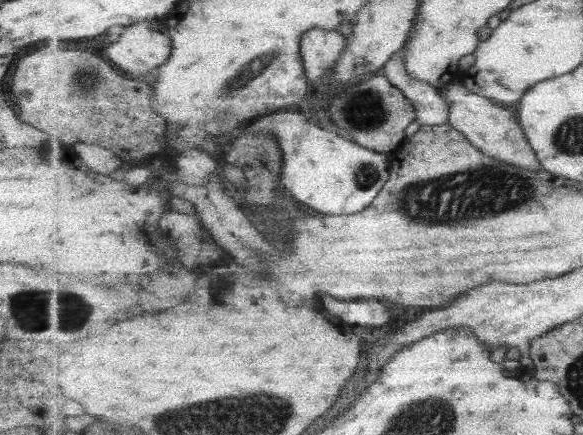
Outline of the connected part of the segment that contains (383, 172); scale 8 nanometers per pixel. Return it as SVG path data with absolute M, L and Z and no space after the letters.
M278 112L266 114L250 122L248 132L260 133L270 131L277 136L280 148L283 152L283 176L282 184L292 196L302 200L304 204L312 206L318 212L324 214L356 214L368 208L368 204L379 196L380 191L387 184L391 176L390 158L380 151L369 149L348 138L344 133L331 132L319 125L312 123L312 119L306 114L292 112Z

